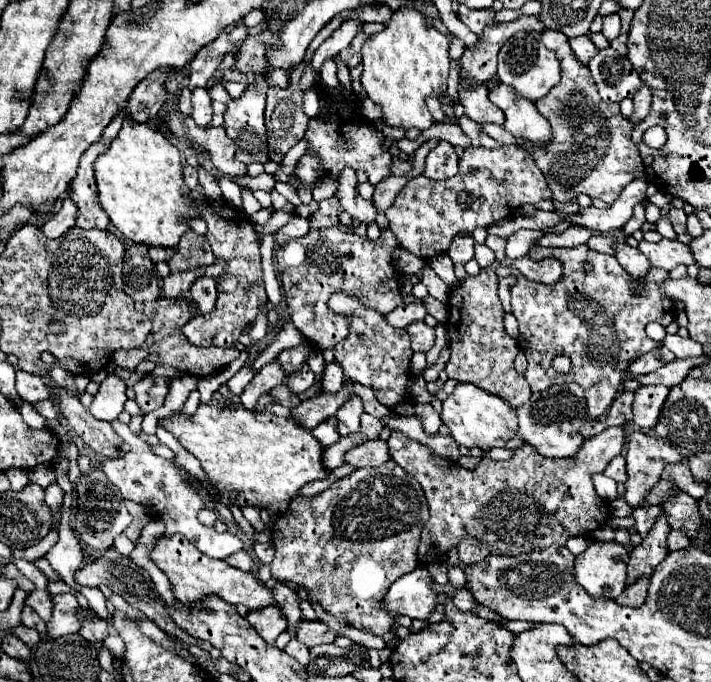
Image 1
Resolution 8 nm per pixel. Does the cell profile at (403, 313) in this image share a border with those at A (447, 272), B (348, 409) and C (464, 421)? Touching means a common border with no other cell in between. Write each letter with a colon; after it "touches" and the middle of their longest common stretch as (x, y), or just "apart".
A: apart
B: apart
C: apart

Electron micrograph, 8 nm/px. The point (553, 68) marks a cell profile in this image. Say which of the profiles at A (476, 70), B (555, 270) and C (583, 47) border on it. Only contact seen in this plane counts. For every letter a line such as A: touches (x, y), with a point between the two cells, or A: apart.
A: touches (506, 41)
B: apart
C: apart

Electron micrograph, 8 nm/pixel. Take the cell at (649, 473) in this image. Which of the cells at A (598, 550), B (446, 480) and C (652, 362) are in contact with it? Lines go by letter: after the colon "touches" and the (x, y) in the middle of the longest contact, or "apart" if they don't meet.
A: apart
B: touches (625, 444)
C: apart

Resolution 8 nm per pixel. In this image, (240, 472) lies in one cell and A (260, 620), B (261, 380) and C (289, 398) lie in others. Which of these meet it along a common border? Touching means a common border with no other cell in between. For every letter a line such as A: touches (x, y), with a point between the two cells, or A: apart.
A: apart
B: touches (246, 407)
C: touches (282, 405)

